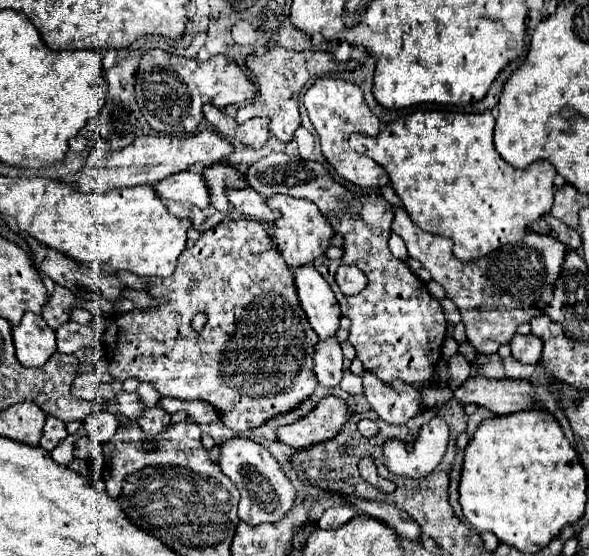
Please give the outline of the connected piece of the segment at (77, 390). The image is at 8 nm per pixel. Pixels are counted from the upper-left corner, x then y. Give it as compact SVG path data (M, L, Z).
M93 369L89 373L81 373L75 377L73 381L73 387L71 387L71 393L77 398L85 399L86 401L91 401L95 399L95 387L99 385L99 373Z

